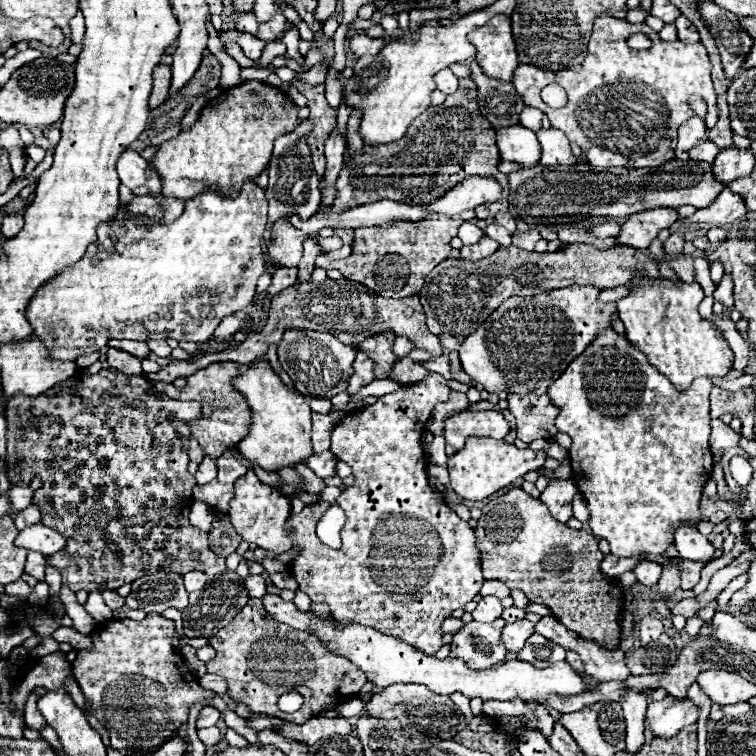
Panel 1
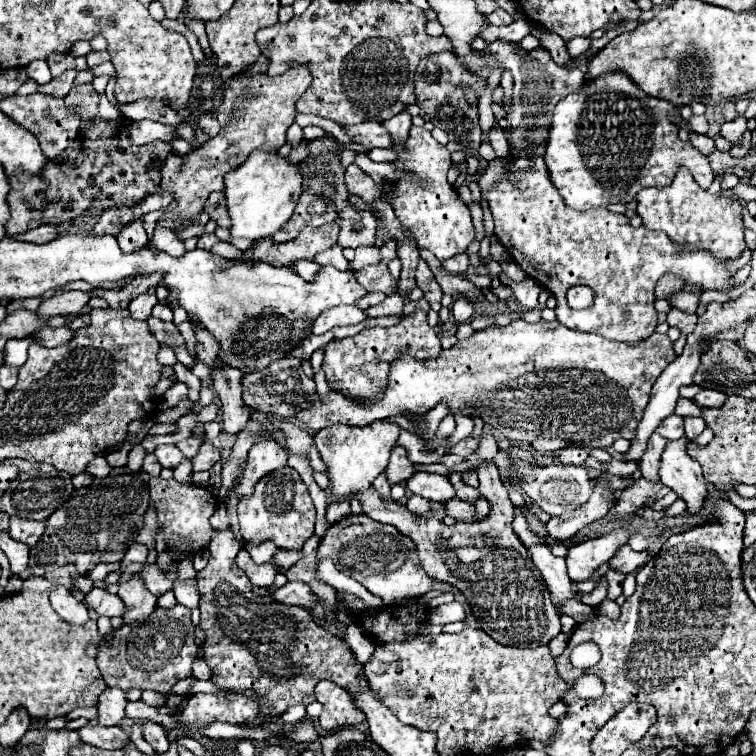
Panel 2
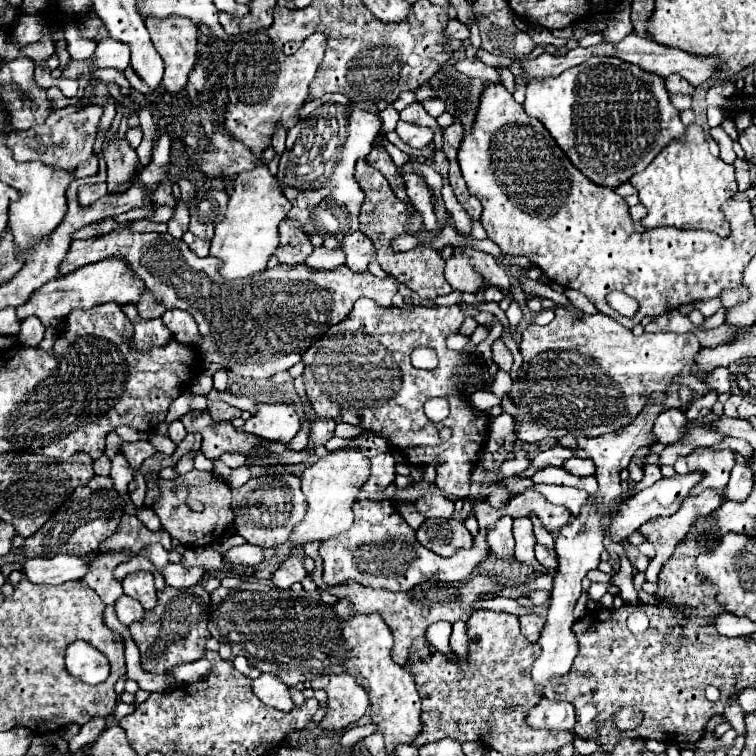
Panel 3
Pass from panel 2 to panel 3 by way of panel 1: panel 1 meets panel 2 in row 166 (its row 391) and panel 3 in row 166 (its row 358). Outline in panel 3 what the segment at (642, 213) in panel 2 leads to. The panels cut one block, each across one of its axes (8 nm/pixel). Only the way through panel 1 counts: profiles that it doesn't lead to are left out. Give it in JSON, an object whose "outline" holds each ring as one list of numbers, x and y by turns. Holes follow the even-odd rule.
{"outline":[[698,124,688,126,686,140,670,142,644,172,630,178,630,184,638,190,640,202,648,208,648,216,642,220,644,228,676,226,690,230,712,230,722,238,730,236,730,226,722,214,722,204,738,190,734,166,710,154,704,132]]}

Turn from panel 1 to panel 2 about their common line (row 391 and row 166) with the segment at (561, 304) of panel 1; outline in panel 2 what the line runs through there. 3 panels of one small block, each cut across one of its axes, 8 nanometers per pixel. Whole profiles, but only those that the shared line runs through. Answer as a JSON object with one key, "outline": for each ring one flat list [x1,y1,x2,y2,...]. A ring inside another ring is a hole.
{"outline":[[510,152,506,158,494,158,488,162,486,170,478,178,482,196,488,200,492,208,492,216,496,222,494,236,496,240,506,248,506,252,512,256,512,260,540,286,544,286,558,302,556,306,556,318,574,330,584,332,598,332,612,340,626,340,626,342,638,342,650,336,656,328,656,310,654,310,654,290,658,280,664,274,680,276,686,284,698,286,702,290,718,290,718,292,730,292,736,288,734,272,730,272,728,262,716,258,710,250,676,244,668,238,664,232,654,232,644,226,632,228,630,220,624,214,614,214,606,208,598,210,572,210,564,204,562,196,554,188,550,180,550,172,544,164,542,156,520,156,518,152],[576,284,586,284,594,290,594,304,588,310,572,310,566,304,566,290]]}

